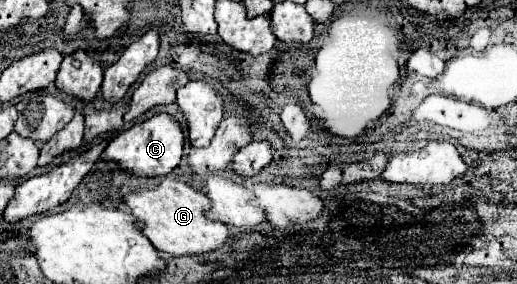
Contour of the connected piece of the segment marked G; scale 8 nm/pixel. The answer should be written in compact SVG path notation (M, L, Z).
M163 178L163 182L153 190L141 188L133 194L127 194L125 204L131 208L135 218L145 222L143 234L149 238L149 242L159 252L165 252L169 256L207 254L221 248L229 238L227 224L219 220L209 220L205 216L205 212L211 210L209 198L203 192L193 190L191 186L171 178Z

